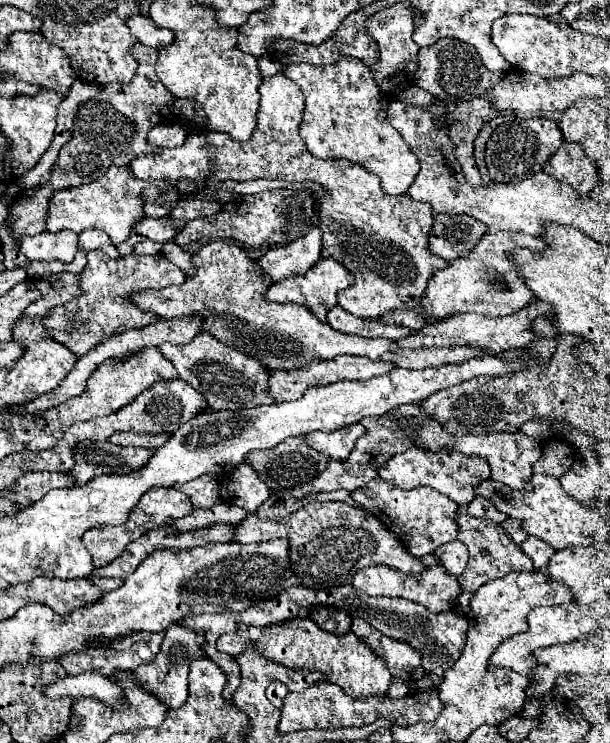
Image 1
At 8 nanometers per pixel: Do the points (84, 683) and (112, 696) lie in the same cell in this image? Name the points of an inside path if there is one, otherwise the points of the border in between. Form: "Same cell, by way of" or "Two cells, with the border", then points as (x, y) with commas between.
Same cell, by way of (98, 686)

